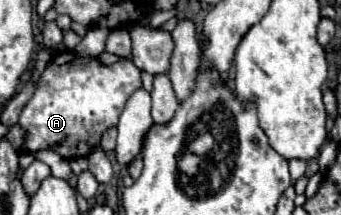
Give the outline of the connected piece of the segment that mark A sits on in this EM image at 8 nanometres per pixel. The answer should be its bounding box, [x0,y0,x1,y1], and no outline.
[18,51,140,159]

